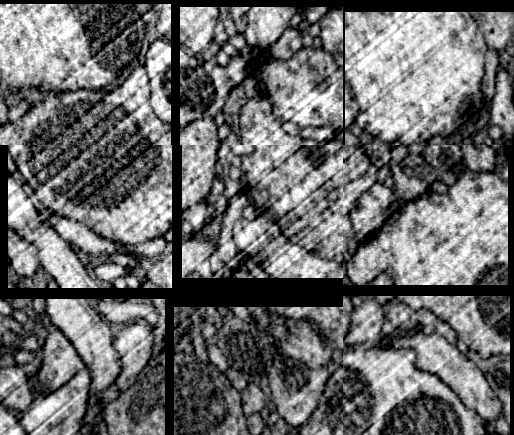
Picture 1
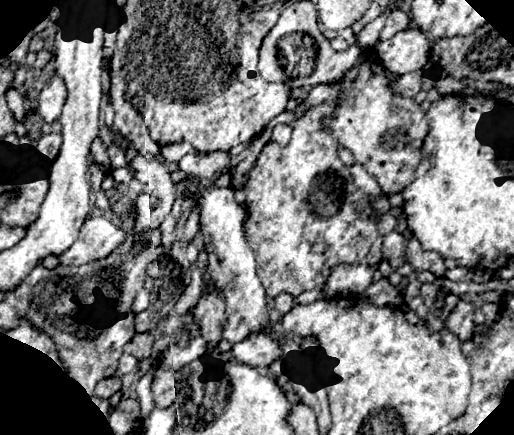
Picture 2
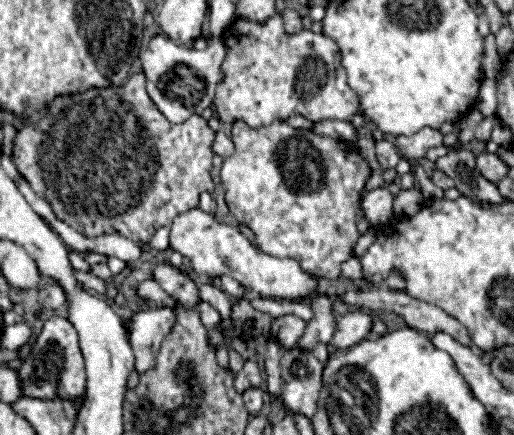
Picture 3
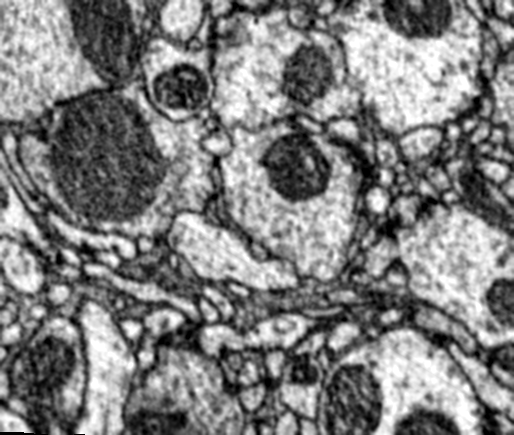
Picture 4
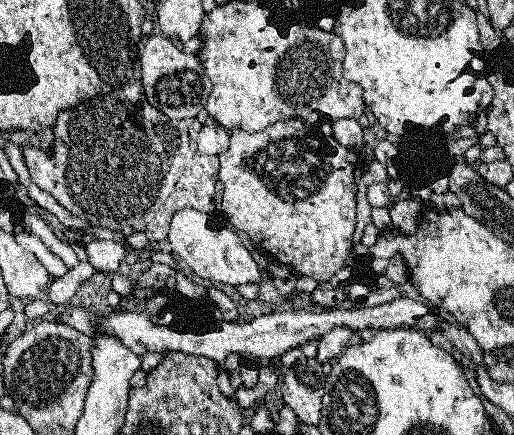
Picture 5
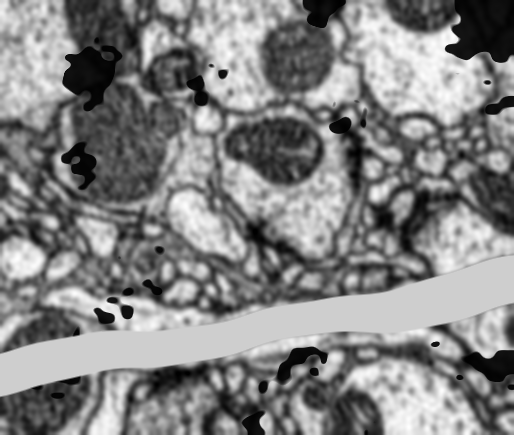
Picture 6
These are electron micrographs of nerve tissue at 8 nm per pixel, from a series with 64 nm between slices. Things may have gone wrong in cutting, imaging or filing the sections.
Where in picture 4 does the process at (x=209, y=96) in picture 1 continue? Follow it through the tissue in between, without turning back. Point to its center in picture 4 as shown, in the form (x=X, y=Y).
(x=179, y=82)

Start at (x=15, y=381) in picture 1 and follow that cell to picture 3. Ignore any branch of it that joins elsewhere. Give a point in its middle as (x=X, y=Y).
(x=4, y=382)

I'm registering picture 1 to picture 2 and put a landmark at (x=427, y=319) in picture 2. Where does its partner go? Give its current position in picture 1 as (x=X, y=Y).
(x=455, y=179)

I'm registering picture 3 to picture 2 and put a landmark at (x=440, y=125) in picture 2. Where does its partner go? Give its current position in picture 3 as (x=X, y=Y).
(x=336, y=35)

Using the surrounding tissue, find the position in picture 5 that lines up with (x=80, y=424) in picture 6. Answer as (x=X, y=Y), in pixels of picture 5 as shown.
(x=77, y=405)

